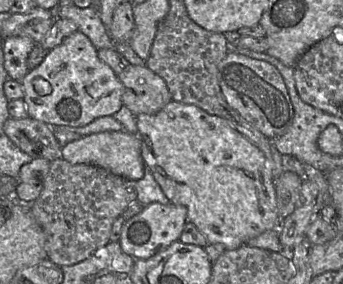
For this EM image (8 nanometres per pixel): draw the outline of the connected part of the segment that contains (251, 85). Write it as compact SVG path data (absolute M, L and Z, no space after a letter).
M235 51L227 53L219 63L218 80L227 103L267 138L274 140L285 134L294 118L294 108L283 77L275 66Z

